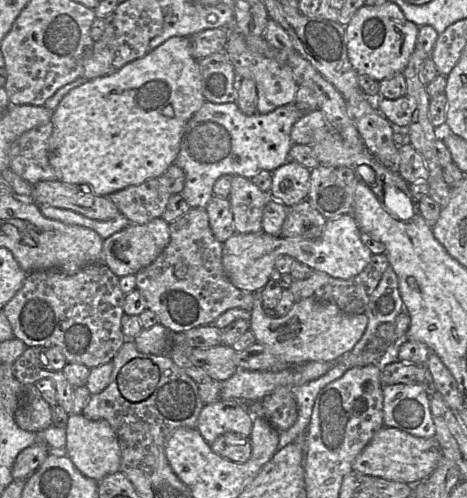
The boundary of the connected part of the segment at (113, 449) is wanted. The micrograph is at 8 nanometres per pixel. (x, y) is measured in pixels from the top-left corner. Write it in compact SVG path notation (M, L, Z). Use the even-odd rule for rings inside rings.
M68 414L66 455L82 475L96 482L120 471L121 450L115 431L106 421L89 420L83 414Z

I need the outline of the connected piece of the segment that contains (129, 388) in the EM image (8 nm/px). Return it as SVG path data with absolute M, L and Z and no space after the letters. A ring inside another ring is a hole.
M137 358L120 370L117 385L126 400L139 403L152 395L159 379L159 368L151 360Z

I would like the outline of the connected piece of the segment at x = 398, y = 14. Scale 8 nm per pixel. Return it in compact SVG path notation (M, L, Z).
M395 3L364 5L345 27L347 55L357 74L380 82L403 72L415 50L419 27L406 19Z

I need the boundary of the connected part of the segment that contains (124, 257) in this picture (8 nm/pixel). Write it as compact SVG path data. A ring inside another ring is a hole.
M161 217L142 225L129 224L104 240L102 262L119 278L130 274L136 275L159 256L168 245L169 239L169 224Z

